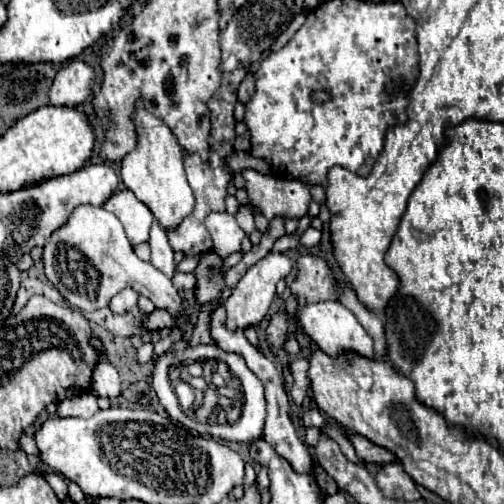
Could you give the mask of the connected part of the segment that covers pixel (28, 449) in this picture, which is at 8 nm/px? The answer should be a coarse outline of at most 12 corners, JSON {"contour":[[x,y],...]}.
{"contour":[[32,432],[18,438],[20,450],[36,456],[36,444]]}

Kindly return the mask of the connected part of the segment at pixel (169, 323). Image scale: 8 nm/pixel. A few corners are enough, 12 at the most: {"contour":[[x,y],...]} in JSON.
{"contour":[[168,310],[148,314],[148,330],[164,330],[176,324],[176,316]]}

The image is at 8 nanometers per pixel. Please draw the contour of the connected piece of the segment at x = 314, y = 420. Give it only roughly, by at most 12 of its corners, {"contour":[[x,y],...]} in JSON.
{"contour":[[318,408],[304,412],[302,422],[306,428],[322,428],[328,424]]}

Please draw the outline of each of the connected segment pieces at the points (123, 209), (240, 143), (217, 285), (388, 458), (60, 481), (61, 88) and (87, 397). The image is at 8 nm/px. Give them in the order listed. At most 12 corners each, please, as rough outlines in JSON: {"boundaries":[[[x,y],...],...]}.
{"boundaries":[[[128,188],[102,208],[122,222],[132,248],[150,240],[154,216]],[[244,122],[236,124],[236,150],[250,152],[250,134]],[[212,250],[194,270],[200,304],[222,290],[222,258]],[[350,434],[354,444],[366,464],[398,462],[390,450],[370,442],[360,434]],[[48,474],[48,484],[60,500],[68,496],[68,482],[60,474]],[[72,60],[56,74],[50,104],[68,108],[90,96],[94,70]],[[76,394],[58,404],[58,416],[90,418],[98,410],[96,396]]]}

